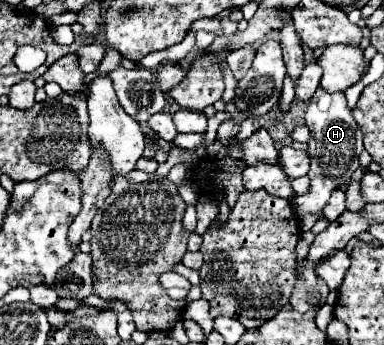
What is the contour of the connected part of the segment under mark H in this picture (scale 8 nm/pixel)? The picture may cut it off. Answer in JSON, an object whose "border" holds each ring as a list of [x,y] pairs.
{"border":[[[317,89],[311,103],[307,105],[305,111],[305,121],[307,127],[311,129],[311,139],[309,139],[309,159],[311,159],[311,169],[309,169],[309,191],[305,195],[297,195],[293,199],[293,211],[295,213],[313,213],[323,219],[323,207],[331,195],[333,189],[343,185],[343,181],[349,181],[353,171],[359,167],[359,155],[363,151],[363,135],[347,109],[347,101],[343,93],[327,93],[323,89]]]}

